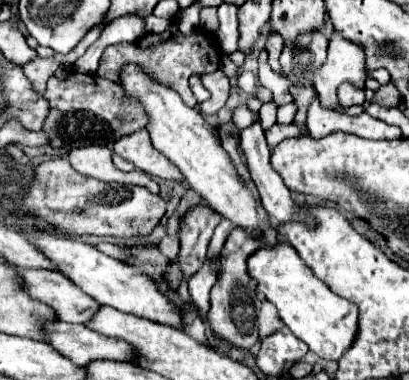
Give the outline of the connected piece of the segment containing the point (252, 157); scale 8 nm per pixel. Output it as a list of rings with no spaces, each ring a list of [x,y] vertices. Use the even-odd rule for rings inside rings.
[[[254,120],[252,126],[240,130],[240,146],[270,222],[278,226],[290,220],[296,212],[296,202],[292,200],[282,178],[270,166],[270,148],[266,144],[260,120]]]

